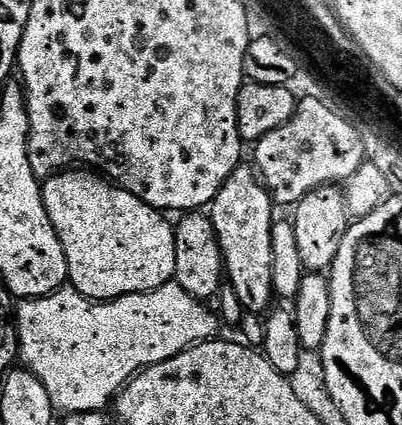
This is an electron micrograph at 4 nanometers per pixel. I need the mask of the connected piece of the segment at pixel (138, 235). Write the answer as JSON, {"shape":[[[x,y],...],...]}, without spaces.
{"shape":[[[59,172],[41,183],[42,203],[52,220],[52,228],[64,248],[70,273],[69,285],[77,288],[85,298],[109,300],[125,294],[149,294],[174,282],[176,272],[176,240],[174,226],[167,215],[153,210],[132,192],[115,186],[113,182],[94,172]]]}

